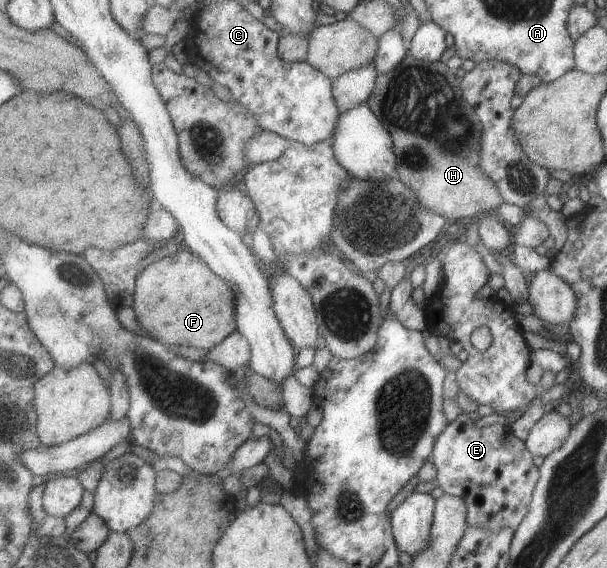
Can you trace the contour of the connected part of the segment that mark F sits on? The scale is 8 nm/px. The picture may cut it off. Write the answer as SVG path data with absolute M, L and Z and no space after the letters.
M188 247L177 249L146 268L138 281L134 309L141 326L153 338L171 347L211 351L240 331L236 290Z

